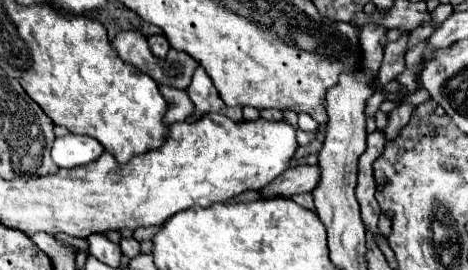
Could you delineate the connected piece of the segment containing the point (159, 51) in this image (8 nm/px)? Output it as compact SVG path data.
M152 35L152 37L148 37L148 45L150 45L150 51L152 51L156 57L164 59L164 57L168 55L170 43L168 43L168 39L166 39L164 35Z

